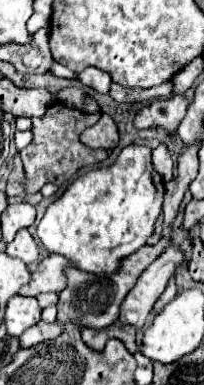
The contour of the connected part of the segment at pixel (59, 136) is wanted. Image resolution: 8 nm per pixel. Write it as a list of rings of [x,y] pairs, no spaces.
[[[55,102],[45,112],[45,116],[31,118],[31,122],[33,122],[33,126],[31,126],[33,142],[19,152],[21,160],[23,160],[23,166],[25,166],[25,172],[27,172],[27,192],[37,192],[47,182],[53,182],[53,184],[61,186],[65,180],[69,180],[81,168],[93,166],[93,164],[103,162],[107,158],[107,150],[103,150],[103,148],[91,150],[89,146],[85,146],[79,140],[81,132],[85,128],[97,124],[99,118],[101,118],[101,112],[89,114],[89,112],[77,110],[77,108],[63,106],[61,102]]]

